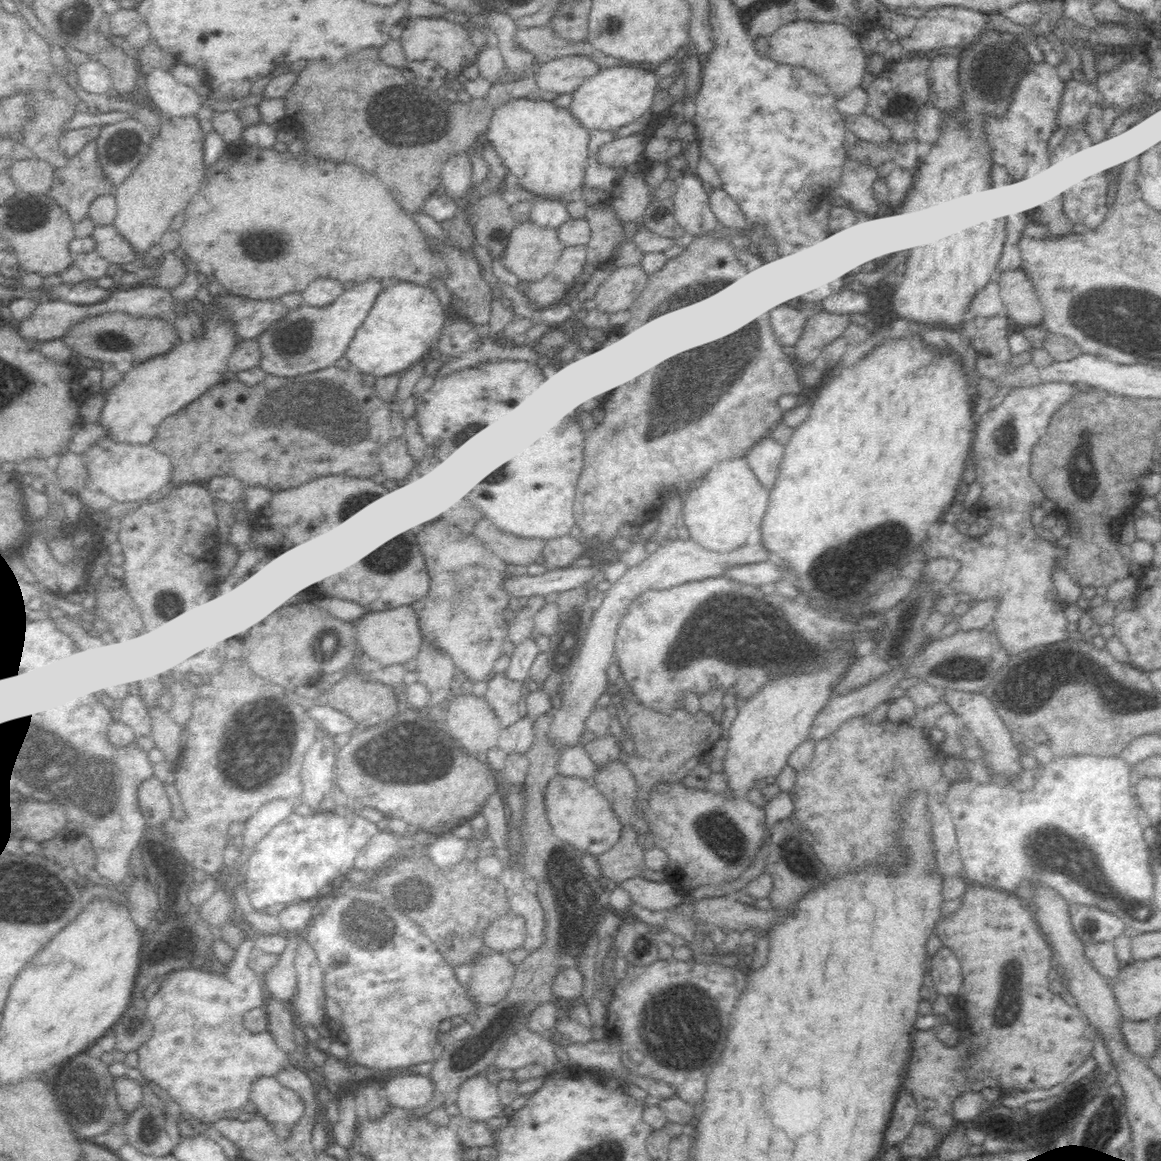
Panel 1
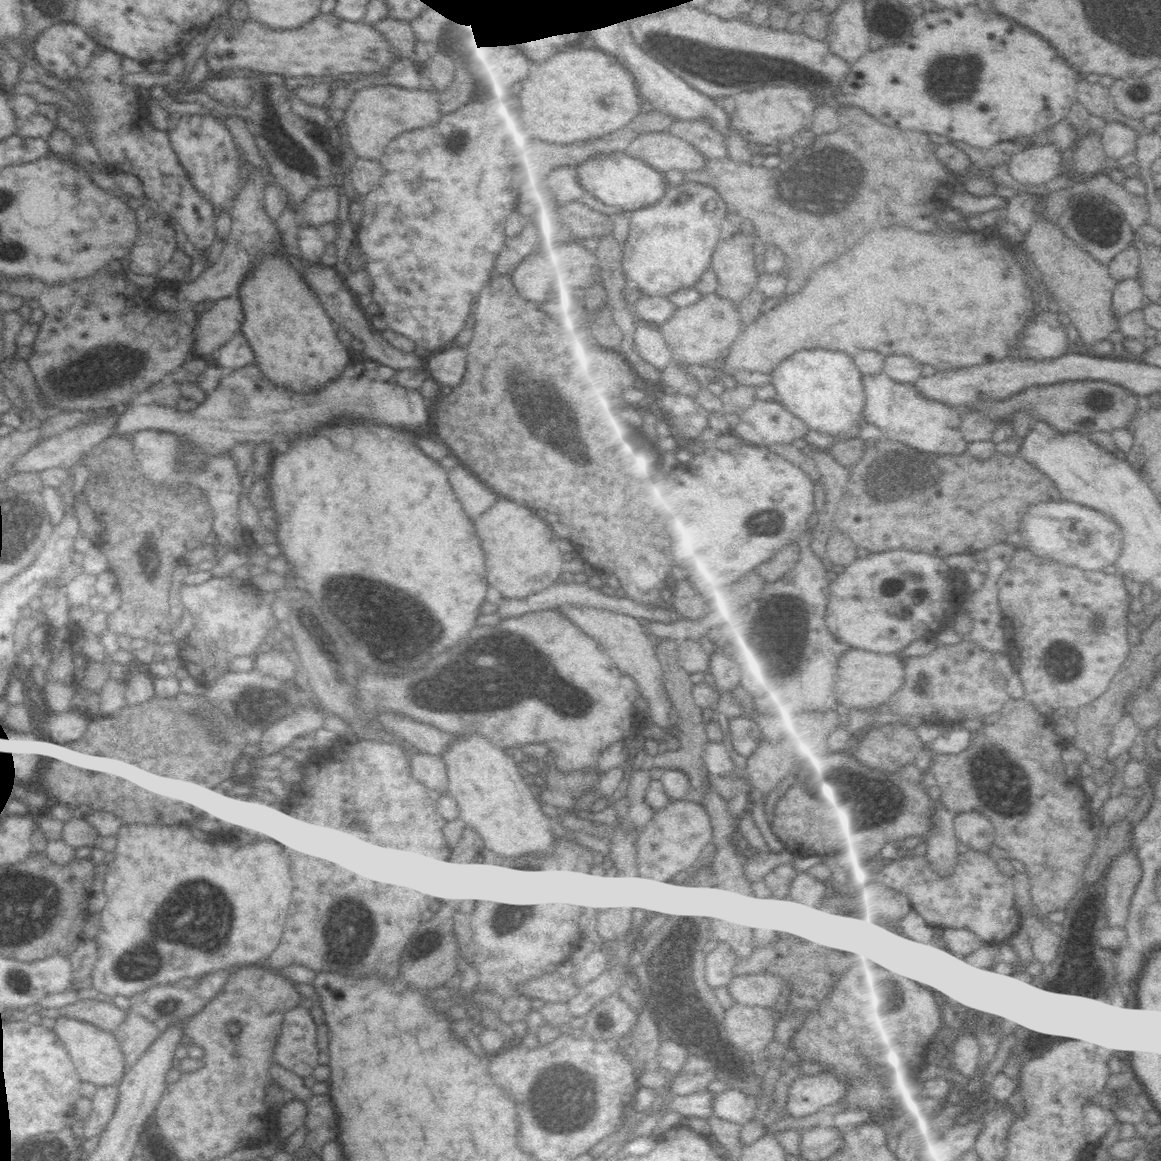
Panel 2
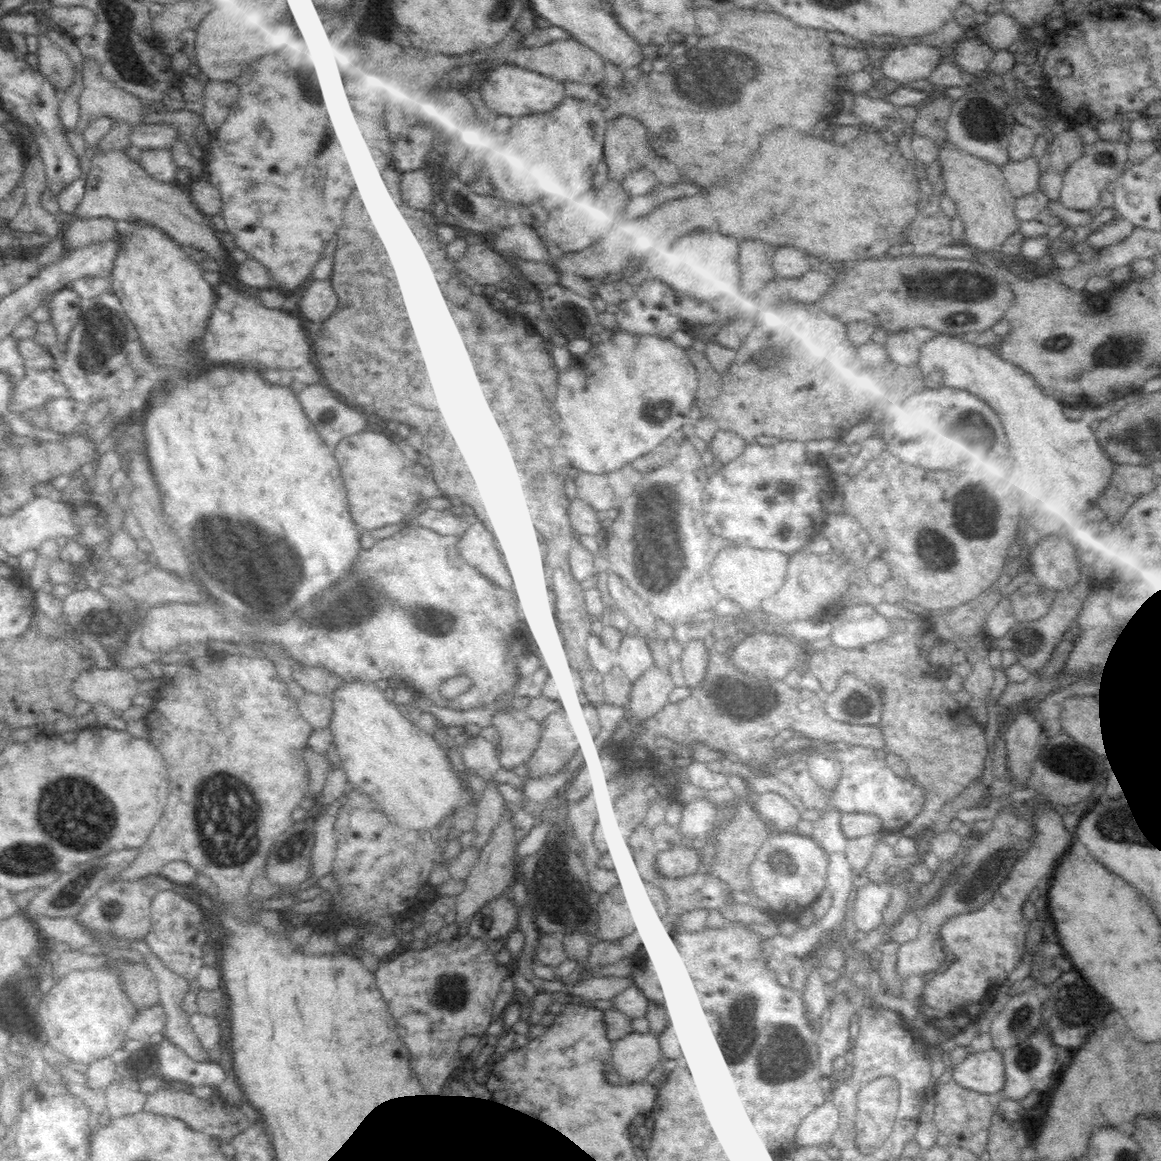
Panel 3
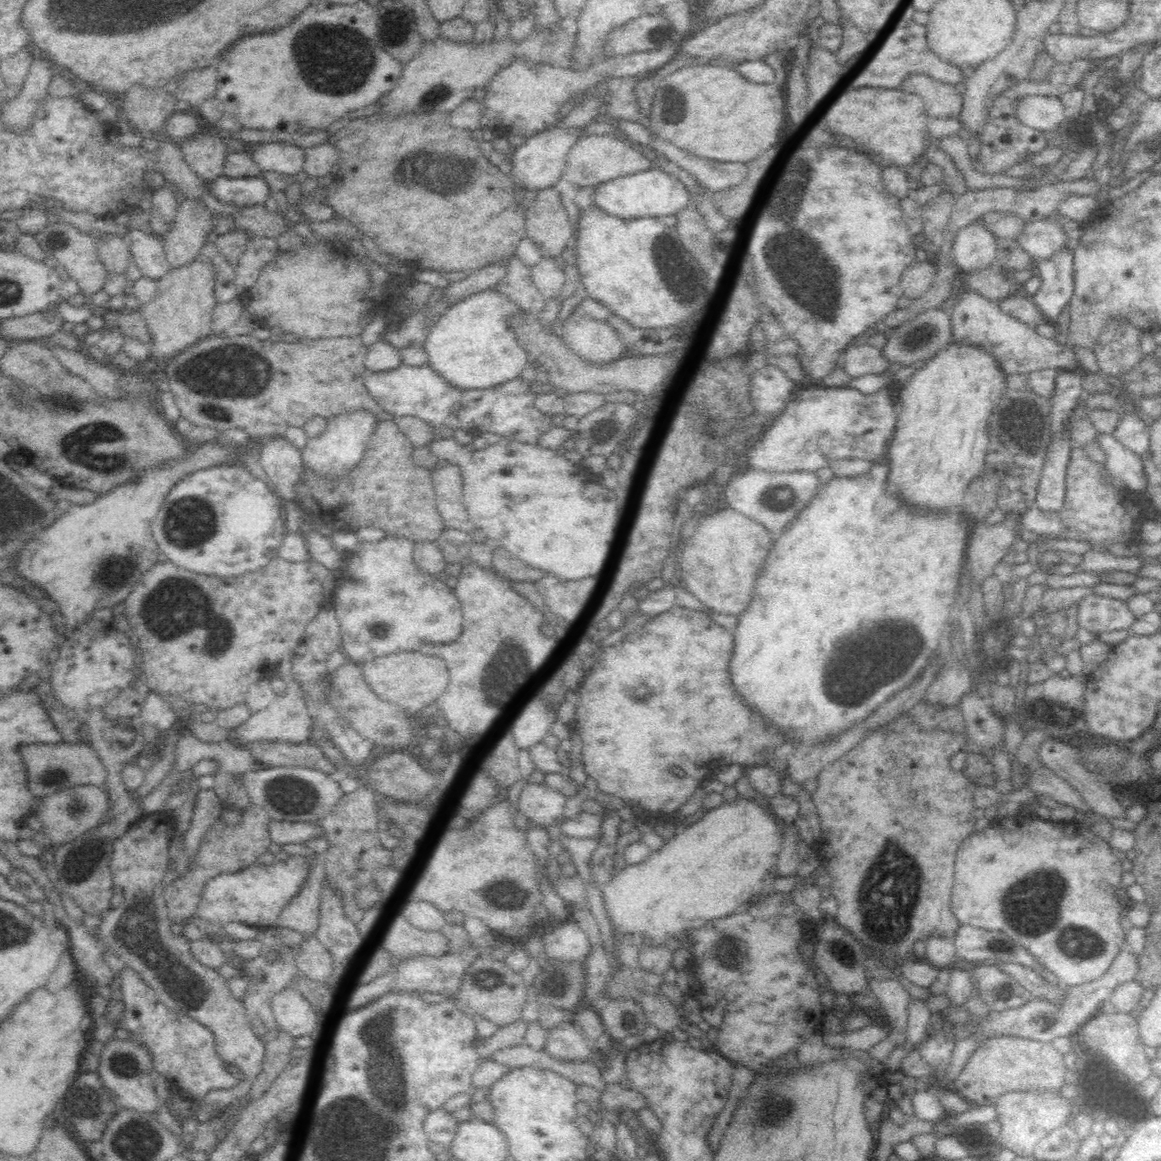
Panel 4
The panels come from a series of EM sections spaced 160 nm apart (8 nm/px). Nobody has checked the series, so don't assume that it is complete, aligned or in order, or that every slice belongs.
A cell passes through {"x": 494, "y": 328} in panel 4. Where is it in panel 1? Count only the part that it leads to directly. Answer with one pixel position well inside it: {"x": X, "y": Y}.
{"x": 398, "y": 331}

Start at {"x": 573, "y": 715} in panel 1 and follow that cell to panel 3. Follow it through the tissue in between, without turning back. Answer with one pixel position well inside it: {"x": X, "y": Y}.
{"x": 477, "y": 549}

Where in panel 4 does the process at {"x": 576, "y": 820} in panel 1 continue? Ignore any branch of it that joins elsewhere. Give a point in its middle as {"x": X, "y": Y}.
{"x": 543, "y": 805}

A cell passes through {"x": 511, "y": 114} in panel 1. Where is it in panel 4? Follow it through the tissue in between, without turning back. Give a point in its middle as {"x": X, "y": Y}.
{"x": 637, "y": 268}

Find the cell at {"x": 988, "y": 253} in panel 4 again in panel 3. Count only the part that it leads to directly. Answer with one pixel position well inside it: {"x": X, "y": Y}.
{"x": 159, "y": 164}

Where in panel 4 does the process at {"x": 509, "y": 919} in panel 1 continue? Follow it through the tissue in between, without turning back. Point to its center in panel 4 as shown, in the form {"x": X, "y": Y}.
{"x": 400, "y": 939}

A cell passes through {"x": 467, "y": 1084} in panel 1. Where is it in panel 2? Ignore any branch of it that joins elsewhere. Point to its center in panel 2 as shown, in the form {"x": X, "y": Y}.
{"x": 763, "y": 1160}

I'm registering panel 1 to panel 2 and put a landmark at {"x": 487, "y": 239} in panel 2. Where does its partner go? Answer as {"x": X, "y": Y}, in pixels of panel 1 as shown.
{"x": 726, "y": 174}

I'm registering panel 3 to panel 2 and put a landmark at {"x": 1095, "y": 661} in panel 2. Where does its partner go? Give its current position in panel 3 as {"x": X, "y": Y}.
{"x": 971, "y": 550}

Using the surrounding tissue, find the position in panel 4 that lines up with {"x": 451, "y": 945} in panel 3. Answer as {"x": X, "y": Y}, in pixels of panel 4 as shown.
{"x": 667, "y": 1028}

